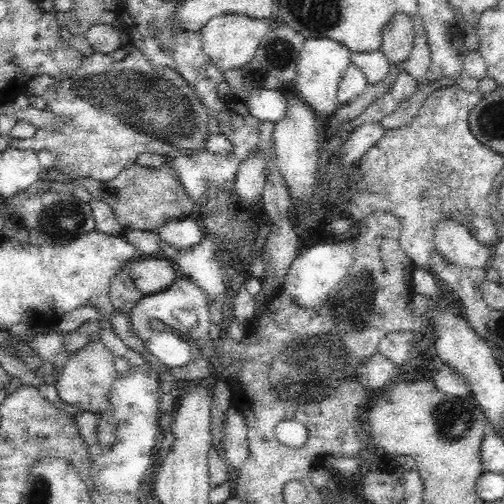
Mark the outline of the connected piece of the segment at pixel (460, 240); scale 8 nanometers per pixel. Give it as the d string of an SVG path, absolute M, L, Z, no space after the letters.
M443 217L434 228L434 245L450 264L462 268L490 267L492 249L481 244L464 223Z

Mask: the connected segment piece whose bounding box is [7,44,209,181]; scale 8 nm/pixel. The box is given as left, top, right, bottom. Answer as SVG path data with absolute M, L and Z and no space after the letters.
M124 44L110 54L94 51L90 56L84 56L79 69L58 81L56 86L49 86L43 92L43 99L47 107L61 118L61 127L37 128L33 137L25 139L8 134L8 146L37 153L39 150L49 150L55 156L53 174L58 180L64 177L68 177L69 181L90 177L96 181L110 181L136 163L136 158L143 152L162 154L168 158L173 150L205 148L209 137L206 107L186 79L173 68L156 69L142 51L132 44Z

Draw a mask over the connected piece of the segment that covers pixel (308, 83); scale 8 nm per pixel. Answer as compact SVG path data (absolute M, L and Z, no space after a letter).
M312 38L305 40L297 64L297 79L292 84L298 94L317 112L318 118L334 114L340 108L337 92L340 81L351 63L351 50L337 40Z

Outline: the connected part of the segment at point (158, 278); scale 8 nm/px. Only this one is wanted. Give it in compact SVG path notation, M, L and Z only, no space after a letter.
M139 258L136 262L129 262L127 266L130 278L140 289L142 296L166 290L176 278L175 266L166 258Z

